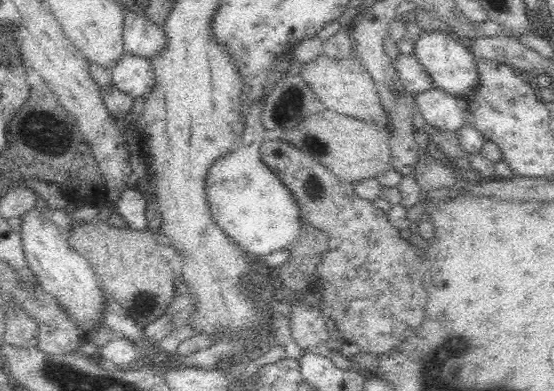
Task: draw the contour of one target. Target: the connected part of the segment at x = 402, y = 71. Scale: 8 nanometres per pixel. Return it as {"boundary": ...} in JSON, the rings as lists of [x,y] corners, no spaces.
{"boundary":[[[400,54],[393,61],[393,66],[398,72],[401,83],[405,86],[405,91],[409,94],[421,93],[434,87],[429,73],[413,55]]]}

